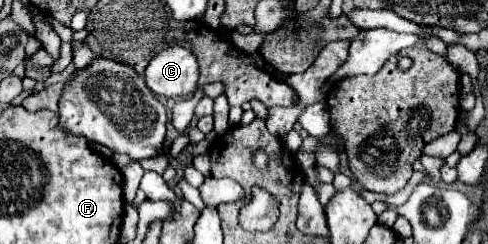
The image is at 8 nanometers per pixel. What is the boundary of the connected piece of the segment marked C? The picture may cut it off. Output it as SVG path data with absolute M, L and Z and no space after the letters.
M168 47L160 51L144 69L146 85L152 93L164 97L182 97L198 89L198 61L180 47Z

